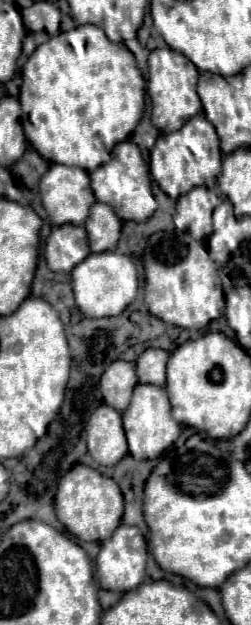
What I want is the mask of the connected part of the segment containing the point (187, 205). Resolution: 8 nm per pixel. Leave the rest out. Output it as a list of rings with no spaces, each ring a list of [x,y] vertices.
[[[196,187],[178,198],[174,224],[188,232],[194,240],[202,240],[213,232],[212,214],[222,200],[205,187]]]

